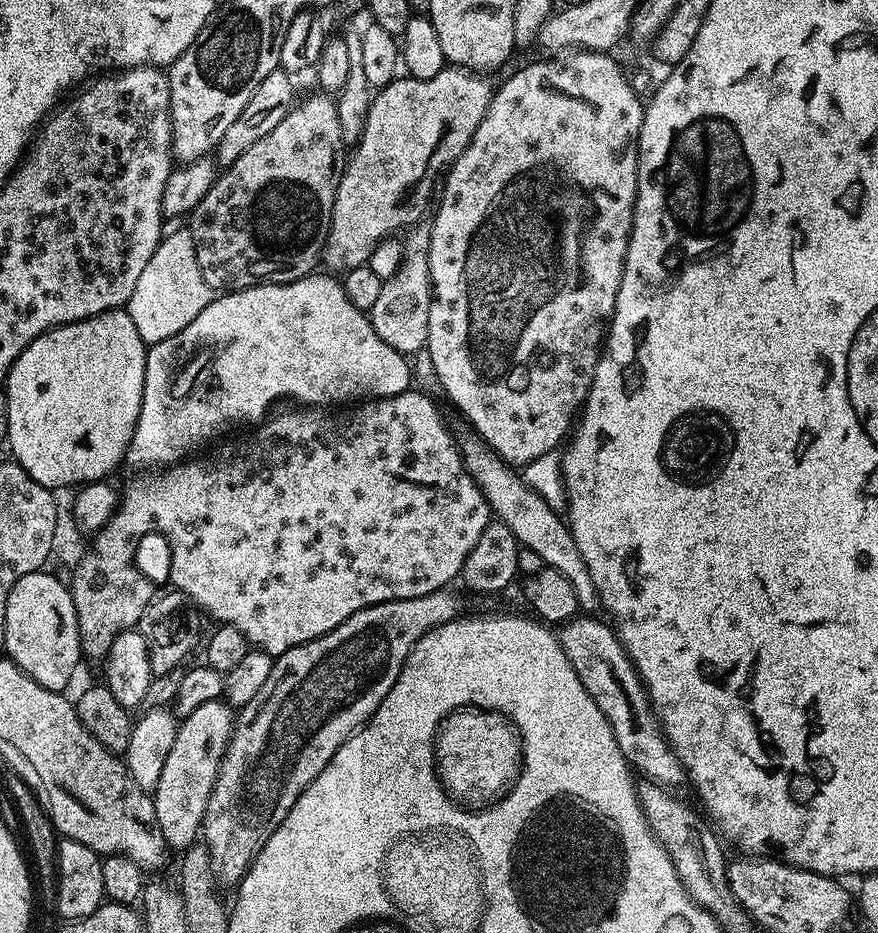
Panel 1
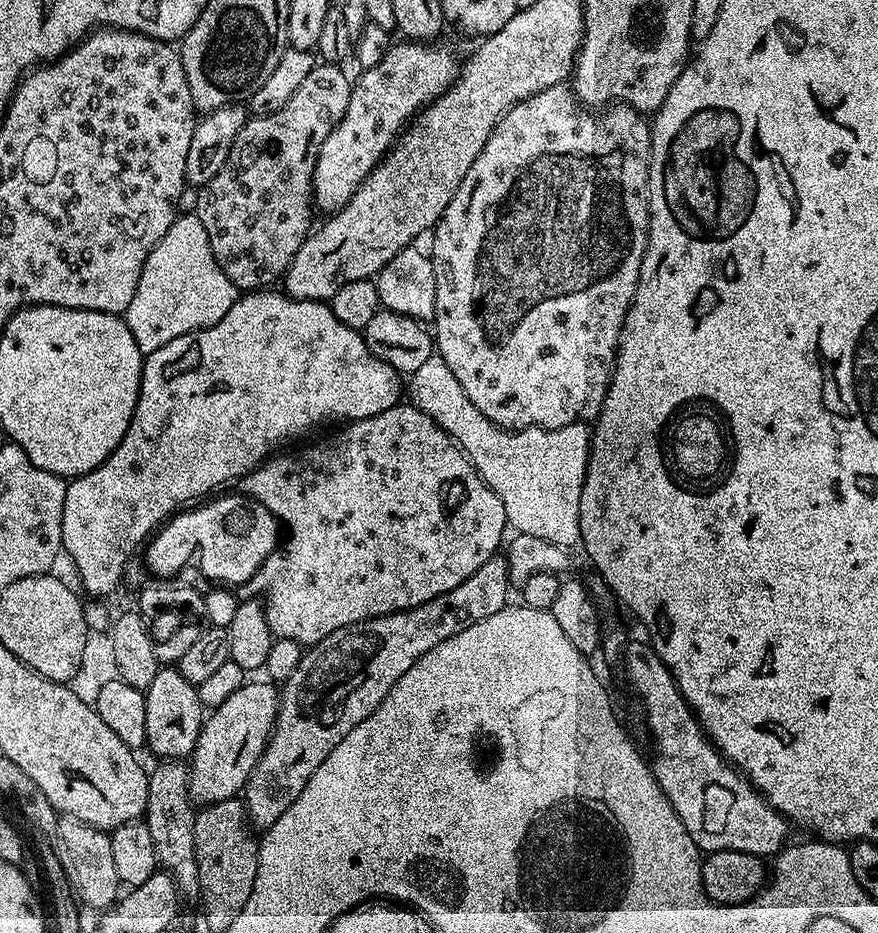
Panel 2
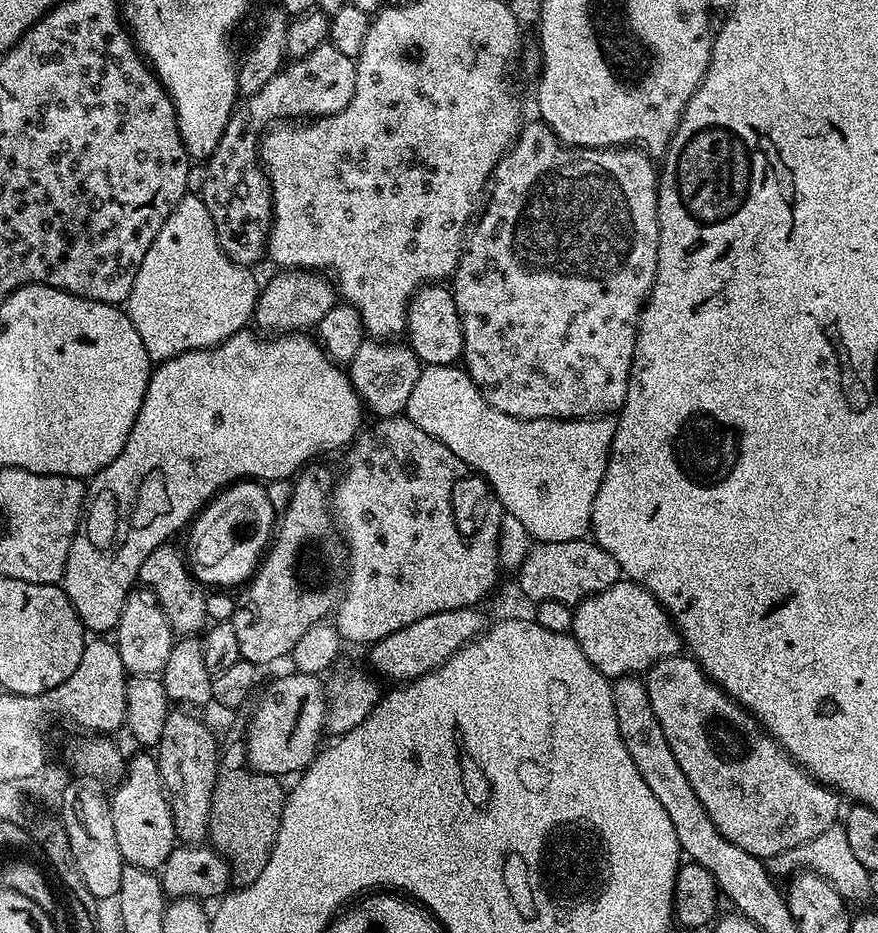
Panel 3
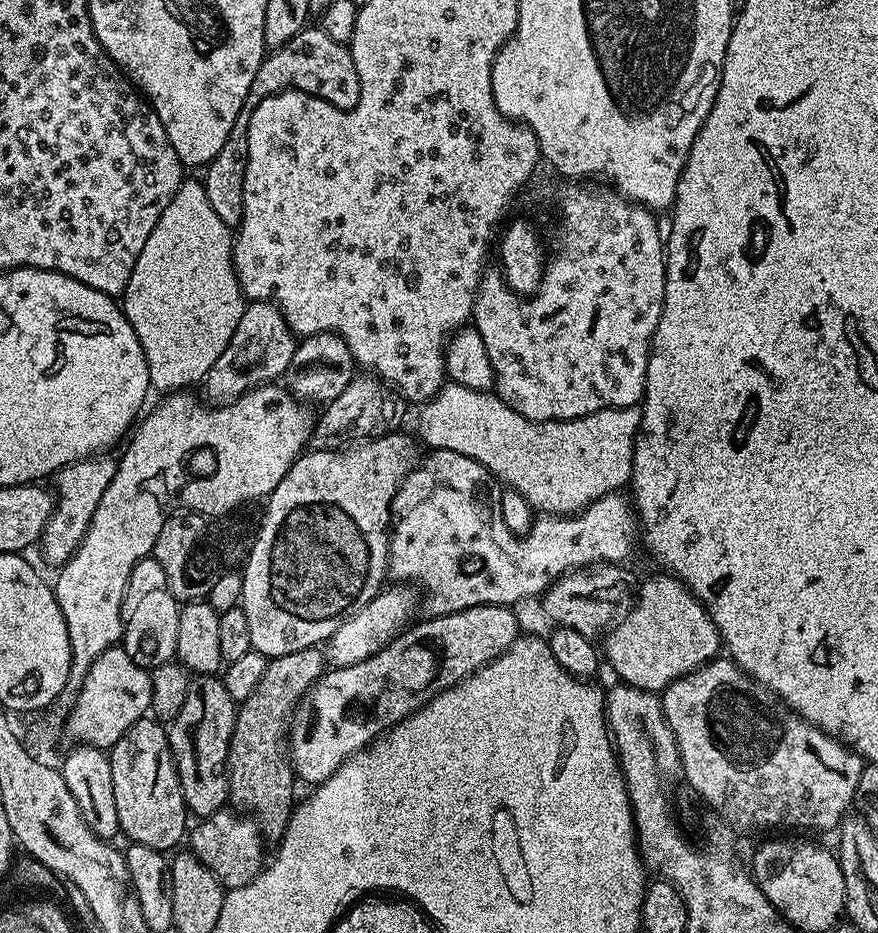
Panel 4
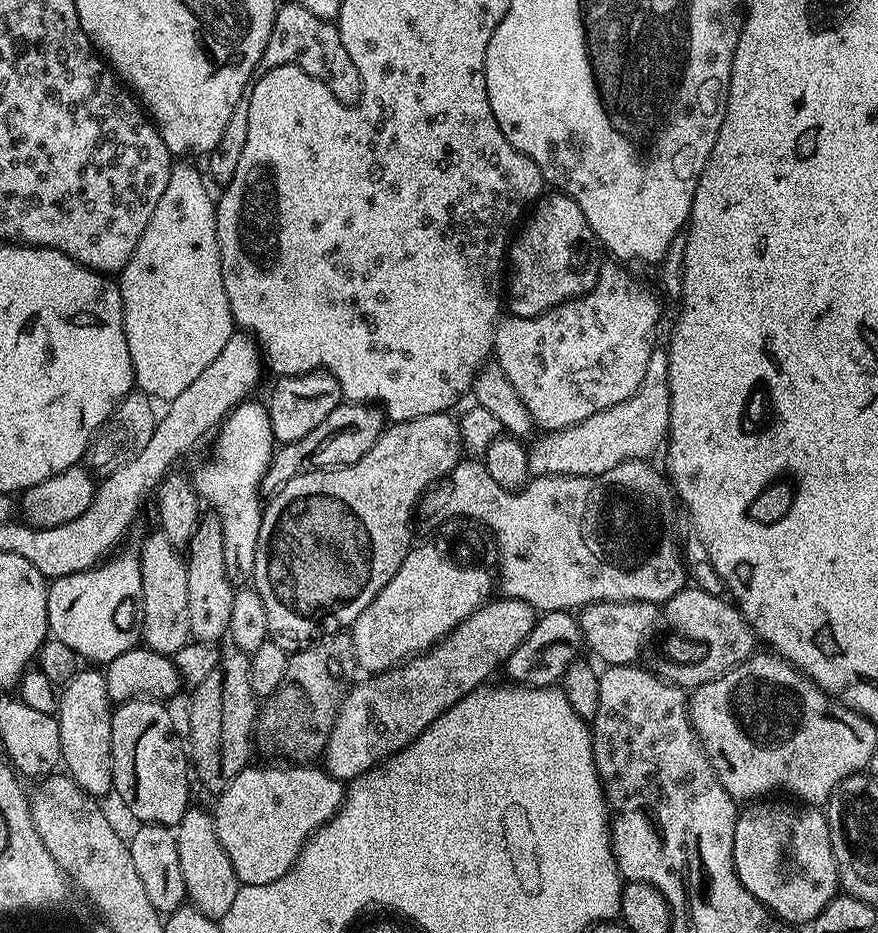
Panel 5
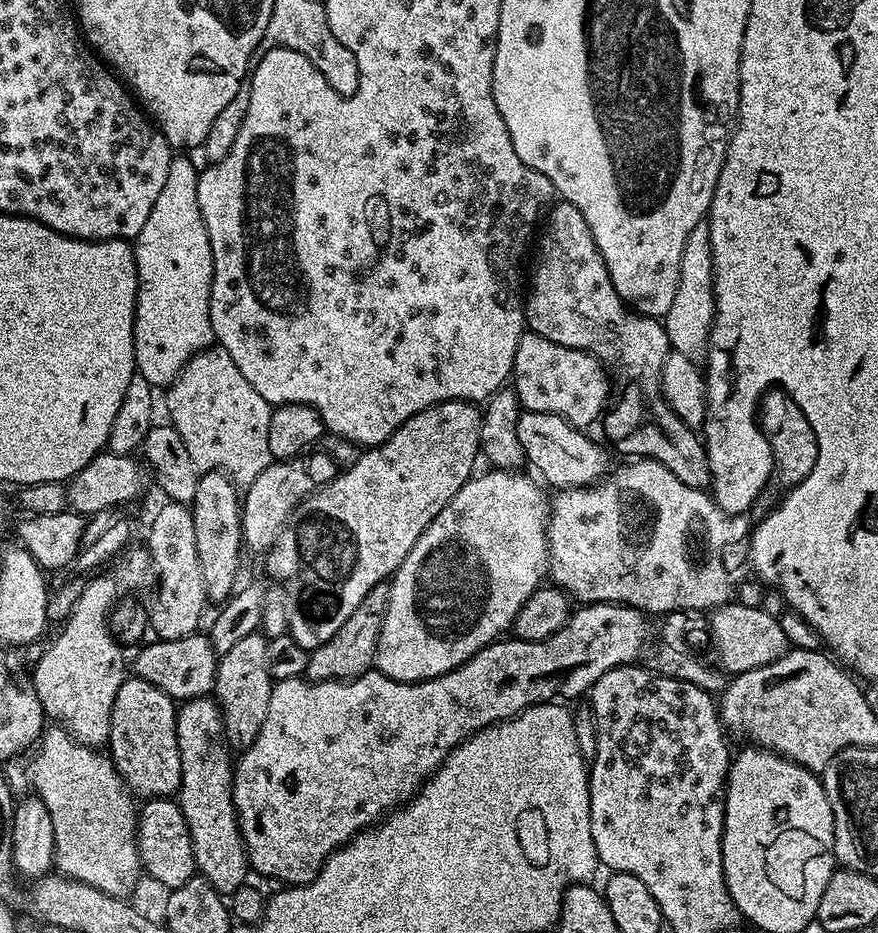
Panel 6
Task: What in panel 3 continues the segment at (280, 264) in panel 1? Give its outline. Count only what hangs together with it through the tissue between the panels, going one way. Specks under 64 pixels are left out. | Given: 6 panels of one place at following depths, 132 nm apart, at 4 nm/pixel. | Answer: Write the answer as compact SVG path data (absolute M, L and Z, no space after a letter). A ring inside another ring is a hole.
M331 42L318 46L303 60L292 60L285 63L258 94L247 97L239 110L233 111L228 120L226 130L214 150L214 154L206 161L206 182L202 199L206 210L210 210L210 218L214 218L216 237L222 250L235 264L256 266L266 256L268 234L272 231L272 187L268 185L268 175L260 163L260 137L269 126L277 122L300 122L305 118L319 118L338 114L354 98L356 89L356 60L341 54Z

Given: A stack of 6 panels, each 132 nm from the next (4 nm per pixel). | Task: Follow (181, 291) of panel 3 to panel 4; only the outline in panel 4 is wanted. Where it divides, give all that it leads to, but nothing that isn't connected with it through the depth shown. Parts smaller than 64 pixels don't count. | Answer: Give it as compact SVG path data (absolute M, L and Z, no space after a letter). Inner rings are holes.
M188 178L181 183L174 198L170 198L170 206L166 206L166 210L162 210L162 218L158 218L158 226L154 226L154 230L150 230L150 238L146 238L146 246L142 246L142 254L138 254L134 274L130 274L130 282L122 293L122 307L124 317L128 319L130 326L134 326L134 334L138 334L138 342L142 342L142 350L146 354L146 366L150 374L150 385L155 391L157 388L160 394L188 390L193 387L191 384L199 385L207 376L210 366L214 366L214 362L218 362L218 354L222 354L226 350L234 330L238 330L238 318L242 318L244 313L246 297L240 289L240 283L236 277L236 263L232 260L233 243L233 233L226 226L226 222L222 222L222 218L218 218L214 206L210 206L210 198L206 198L203 183Z

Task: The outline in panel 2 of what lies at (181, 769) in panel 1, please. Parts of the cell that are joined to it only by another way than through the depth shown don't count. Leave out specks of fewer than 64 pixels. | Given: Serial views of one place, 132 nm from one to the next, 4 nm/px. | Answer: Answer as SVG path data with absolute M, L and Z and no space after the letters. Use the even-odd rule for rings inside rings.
M244 683L241 688L234 690L234 694L230 694L230 698L226 698L226 702L222 702L222 706L207 713L187 765L188 798L193 805L226 802L243 793L244 784L276 727L278 688L275 683L263 683Z

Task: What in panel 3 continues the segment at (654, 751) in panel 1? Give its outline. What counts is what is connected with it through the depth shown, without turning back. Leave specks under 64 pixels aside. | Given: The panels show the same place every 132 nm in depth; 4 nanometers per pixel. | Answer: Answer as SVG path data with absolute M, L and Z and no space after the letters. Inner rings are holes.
M677 654L654 662L654 666L649 668L646 673L646 683L649 692L650 706L653 707L654 716L658 718L658 723L662 726L662 732L666 736L666 742L669 743L670 750L673 751L675 758L677 758L678 766L682 768L682 774L689 779L690 786L693 787L694 793L698 796L698 802L705 808L705 812L709 815L710 819L712 819L714 826L716 826L721 835L732 842L734 846L741 847L742 850L746 850L747 854L752 854L756 857L771 858L782 854L786 850L794 850L798 846L810 842L810 838L818 838L818 834L822 834L822 830L830 830L832 825L841 819L841 797L837 795L833 789L829 788L828 785L821 784L820 781L815 780L809 772L805 772L804 769L780 747L780 741L768 735L768 733L761 728L759 720L757 720L748 709L742 707L740 703L726 695L723 688L717 686L717 684L703 672L700 668L700 663L692 659L691 655Z

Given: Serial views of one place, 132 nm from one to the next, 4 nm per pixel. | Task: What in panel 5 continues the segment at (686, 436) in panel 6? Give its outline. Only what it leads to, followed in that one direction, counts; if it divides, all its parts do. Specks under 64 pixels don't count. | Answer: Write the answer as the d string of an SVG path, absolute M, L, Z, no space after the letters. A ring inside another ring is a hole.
M559 190L541 195L531 205L510 248L506 304L512 307L509 308L511 315L522 318L540 316L565 300L585 296L600 276L602 260L596 257L596 248L598 252L598 241L590 230L590 222L586 222L586 214L582 214L574 198Z

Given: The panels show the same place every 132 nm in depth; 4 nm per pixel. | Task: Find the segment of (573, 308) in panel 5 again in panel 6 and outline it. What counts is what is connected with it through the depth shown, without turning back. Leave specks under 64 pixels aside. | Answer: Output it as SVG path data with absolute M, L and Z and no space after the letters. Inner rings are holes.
M529 331L518 342L512 376L516 396L527 411L558 414L581 430L601 419L610 400L610 377L592 353L558 346Z

